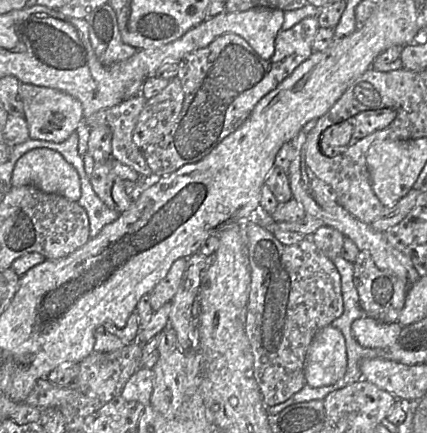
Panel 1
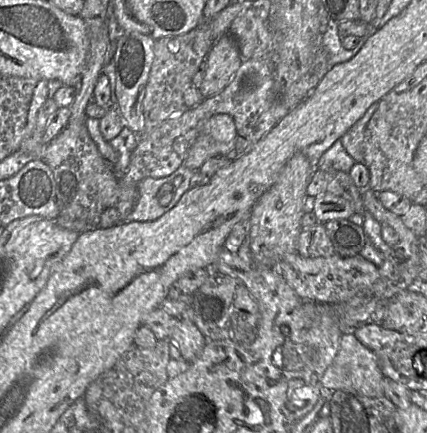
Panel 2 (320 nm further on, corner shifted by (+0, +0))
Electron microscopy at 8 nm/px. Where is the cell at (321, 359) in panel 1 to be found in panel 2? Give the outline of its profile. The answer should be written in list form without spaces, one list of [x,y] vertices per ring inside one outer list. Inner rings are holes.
[[[348,331],[342,335],[339,350],[322,376],[320,387],[324,391],[354,391],[374,398],[384,395],[384,379],[378,356],[362,344],[353,331]]]

